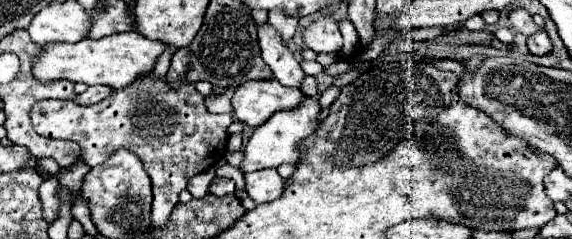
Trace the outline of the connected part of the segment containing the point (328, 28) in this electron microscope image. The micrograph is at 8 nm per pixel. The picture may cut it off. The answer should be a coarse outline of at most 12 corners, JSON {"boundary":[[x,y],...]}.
{"boundary":[[333,18],[303,30],[313,52],[339,52],[343,38]]}

